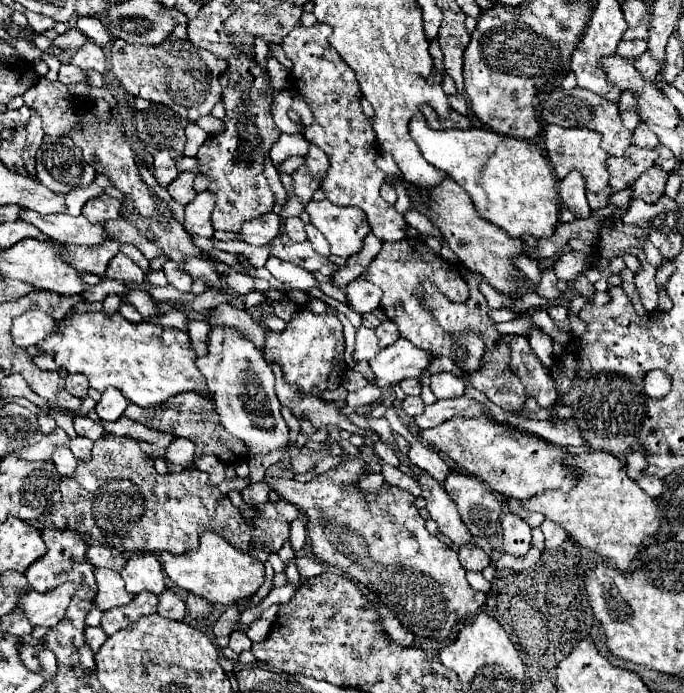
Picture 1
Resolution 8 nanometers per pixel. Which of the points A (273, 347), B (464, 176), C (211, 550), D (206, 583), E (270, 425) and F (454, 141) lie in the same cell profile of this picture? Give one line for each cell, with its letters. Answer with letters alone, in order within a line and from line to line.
A
B F
C D
E

